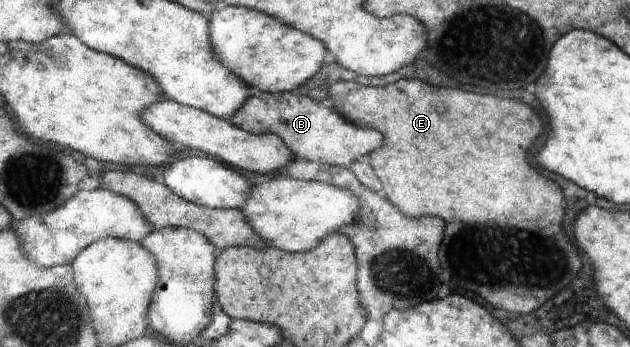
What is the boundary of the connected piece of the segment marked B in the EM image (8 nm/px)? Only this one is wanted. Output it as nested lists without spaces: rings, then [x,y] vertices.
[[[255,92],[229,121],[248,132],[278,135],[279,139],[292,149],[297,159],[335,167],[350,168],[352,163],[366,162],[370,155],[379,151],[385,143],[383,135],[375,128],[355,125],[353,121],[343,118],[329,104],[320,104],[298,92]]]

